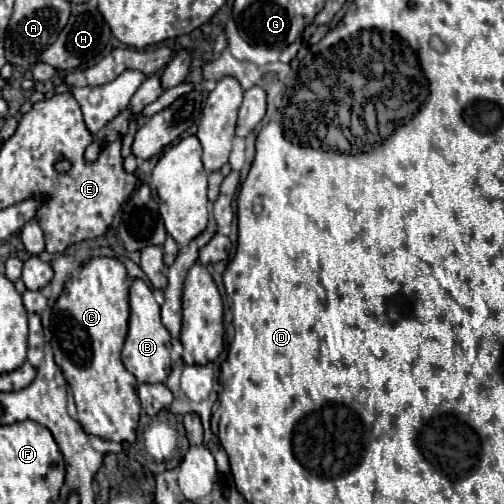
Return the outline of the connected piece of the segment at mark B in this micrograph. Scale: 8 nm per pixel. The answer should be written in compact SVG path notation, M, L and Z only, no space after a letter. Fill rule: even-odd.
M139 278L133 280L131 284L129 302L131 302L131 318L129 318L129 334L123 348L123 364L137 378L137 382L149 382L149 384L165 382L171 372L171 362L169 362L171 336L169 330L161 324L159 304L155 302L149 286Z

